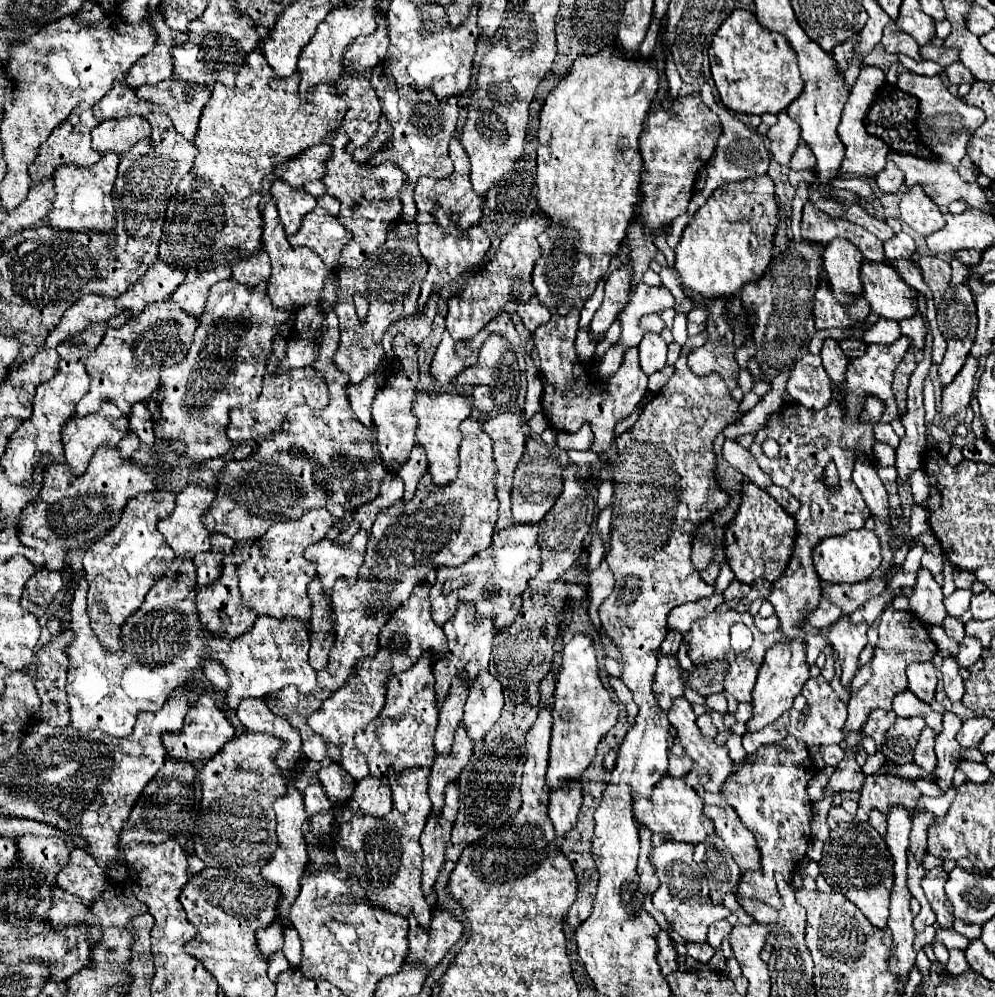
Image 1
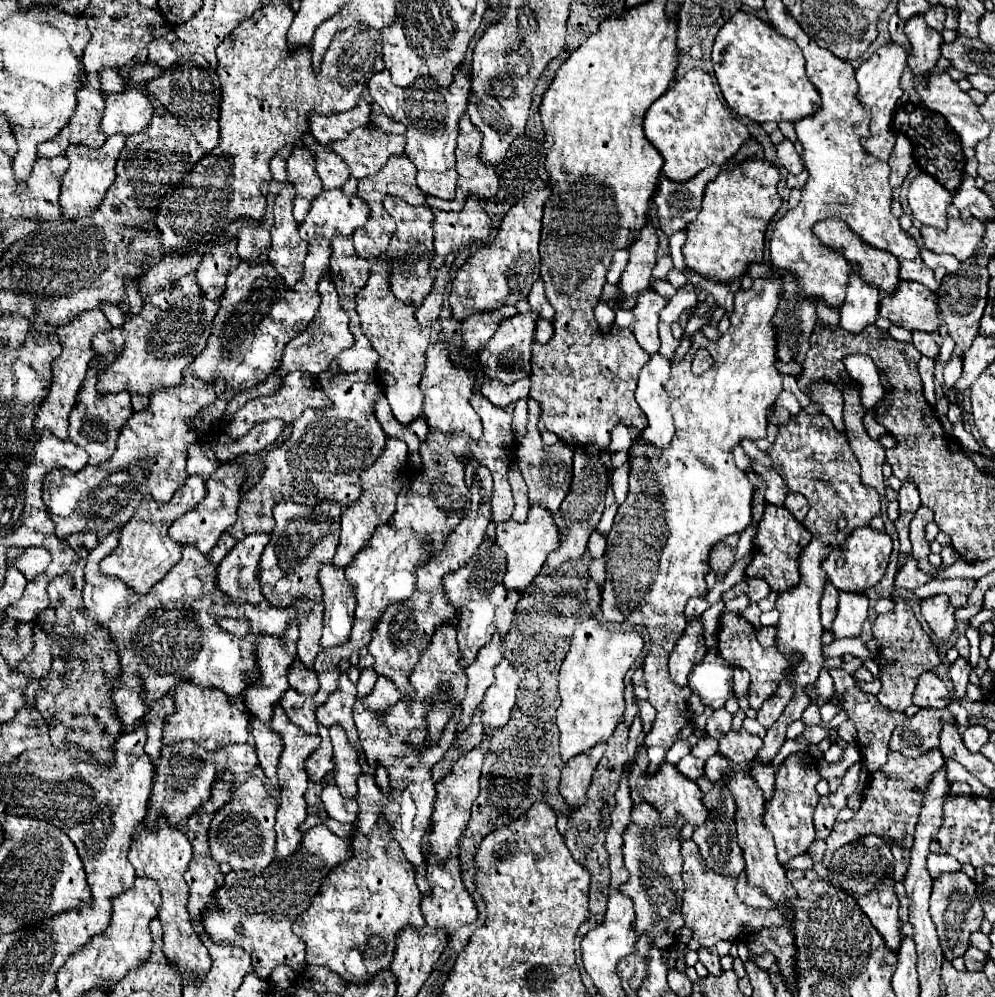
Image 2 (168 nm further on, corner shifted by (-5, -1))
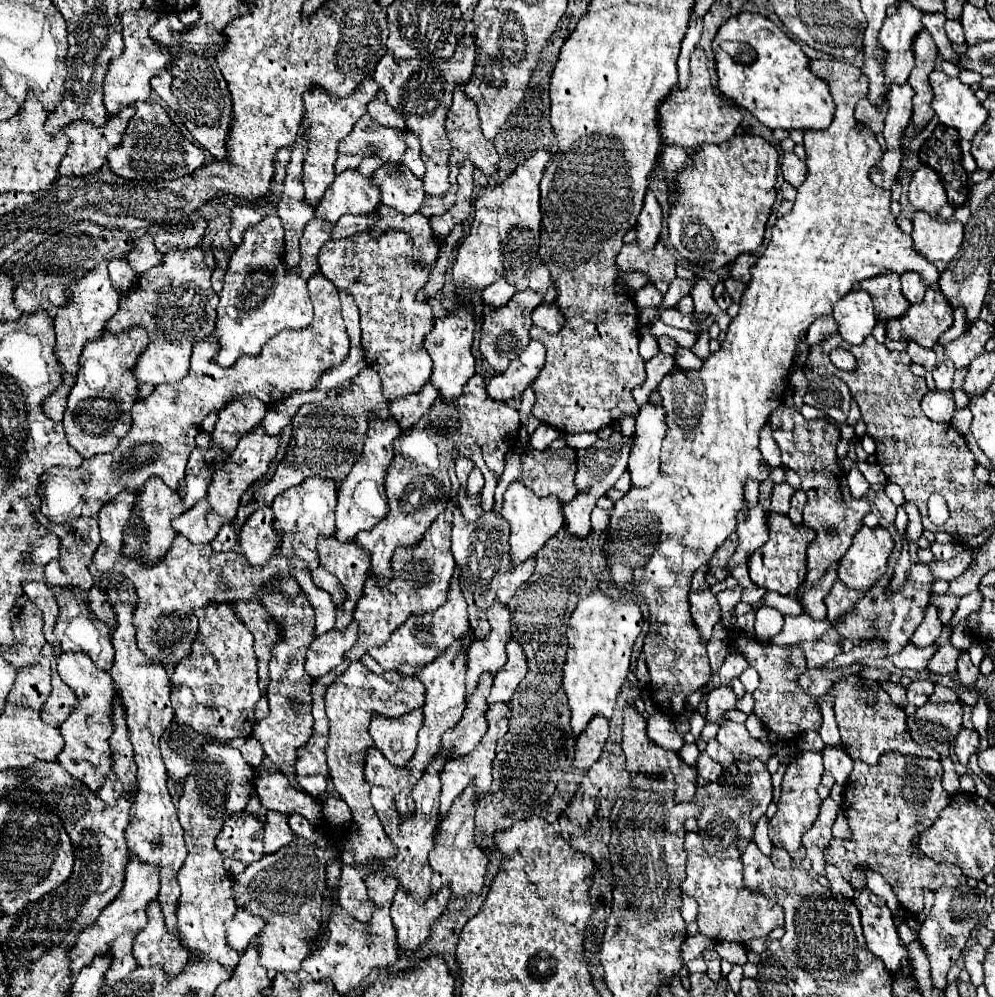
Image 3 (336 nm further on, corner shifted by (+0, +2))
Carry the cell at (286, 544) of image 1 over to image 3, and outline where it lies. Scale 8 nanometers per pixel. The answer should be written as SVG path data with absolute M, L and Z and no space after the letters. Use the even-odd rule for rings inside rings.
M308 477L300 485L286 489L272 503L272 511L276 517L276 531L284 537L282 545L276 549L276 555L308 561L310 569L314 573L316 585L326 589L332 595L332 601L340 607L344 603L344 589L342 589L340 581L336 581L336 577L320 565L318 549L316 549L316 543L320 537L334 535L334 507L336 507L336 483L332 483L330 479L324 479L324 477Z

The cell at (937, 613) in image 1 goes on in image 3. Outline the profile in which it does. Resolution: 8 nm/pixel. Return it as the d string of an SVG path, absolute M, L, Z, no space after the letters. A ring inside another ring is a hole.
M928 607L926 613L924 613L924 621L916 629L916 633L912 635L910 643L916 645L916 647L928 647L928 645L932 645L938 639L938 635L942 633L942 627L944 625L938 619L938 609L936 607Z

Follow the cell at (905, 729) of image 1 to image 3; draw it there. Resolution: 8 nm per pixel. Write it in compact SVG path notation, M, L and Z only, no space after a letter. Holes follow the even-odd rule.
M926 703L922 707L916 709L916 713L912 717L908 717L908 733L912 735L912 739L918 745L928 745L934 751L948 755L950 745L954 743L954 739L958 737L960 729L962 729L962 703Z

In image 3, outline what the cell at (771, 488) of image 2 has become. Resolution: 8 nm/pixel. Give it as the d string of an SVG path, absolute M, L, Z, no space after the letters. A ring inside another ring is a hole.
M788 483L774 485L774 491L772 491L772 507L770 507L770 511L772 511L772 513L788 515L792 493L794 493L794 487L788 485Z

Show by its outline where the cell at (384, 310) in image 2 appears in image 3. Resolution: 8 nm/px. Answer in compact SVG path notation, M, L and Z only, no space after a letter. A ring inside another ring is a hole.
M386 229L378 239L374 239L368 231L358 233L350 239L330 239L324 249L320 249L320 273L334 283L338 291L348 291L358 309L360 309L360 325L362 325L362 349L366 355L368 367L376 369L382 379L382 393L388 401L400 399L404 395L418 393L424 383L428 383L432 373L432 359L424 349L424 339L432 331L434 313L428 303L420 303L416 299L418 291L426 285L430 269L422 261L412 259L412 237L404 231Z

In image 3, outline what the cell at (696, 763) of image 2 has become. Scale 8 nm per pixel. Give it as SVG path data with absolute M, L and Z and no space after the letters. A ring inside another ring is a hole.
M706 753L700 755L698 759L698 765L696 765L696 771L700 777L708 779L708 781L716 781L716 777L720 777L720 773L724 771L720 763L716 763L714 759L710 759Z

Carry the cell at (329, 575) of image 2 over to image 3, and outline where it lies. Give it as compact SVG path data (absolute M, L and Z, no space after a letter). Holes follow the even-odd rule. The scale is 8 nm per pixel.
M334 537L318 541L320 563L340 579L348 599L360 599L364 581L368 577L368 555L354 541L340 545Z

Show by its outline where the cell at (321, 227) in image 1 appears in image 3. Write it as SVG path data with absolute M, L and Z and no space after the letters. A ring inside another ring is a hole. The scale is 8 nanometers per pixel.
M358 169L336 175L332 187L316 205L316 217L336 223L342 215L372 213L380 203L380 187Z

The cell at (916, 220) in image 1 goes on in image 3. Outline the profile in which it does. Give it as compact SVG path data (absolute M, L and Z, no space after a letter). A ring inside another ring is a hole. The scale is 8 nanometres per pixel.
M922 165L918 171L912 173L910 187L908 187L908 199L916 209L926 211L932 217L936 217L940 207L948 203L946 189L940 177L934 173L934 169L926 165Z

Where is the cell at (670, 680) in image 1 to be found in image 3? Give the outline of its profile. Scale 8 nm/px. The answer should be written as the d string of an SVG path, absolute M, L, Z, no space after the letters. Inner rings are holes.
M710 589L692 591L690 593L690 613L692 613L694 623L700 629L704 641L708 641L712 635L712 627L720 619L720 605L716 601L716 595Z

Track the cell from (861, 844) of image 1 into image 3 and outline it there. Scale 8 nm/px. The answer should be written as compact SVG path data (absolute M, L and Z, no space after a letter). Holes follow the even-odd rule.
M868 903L868 907L858 907L862 915L862 929L866 937L866 947L882 959L890 973L896 973L906 959L906 949L900 943L898 929L894 925L890 909L884 905Z

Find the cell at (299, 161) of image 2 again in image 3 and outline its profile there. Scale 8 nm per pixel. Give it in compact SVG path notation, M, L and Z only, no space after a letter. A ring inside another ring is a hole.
M364 79L360 87L356 87L354 93L348 97L332 97L328 91L316 87L308 93L304 93L304 123L306 129L306 141L308 141L308 155L304 161L304 189L306 189L306 201L316 205L328 185L332 185L336 173L334 173L334 161L338 157L338 143L348 135L348 131L354 127L354 123L366 113L366 105L378 95L380 85L376 85L370 79Z

